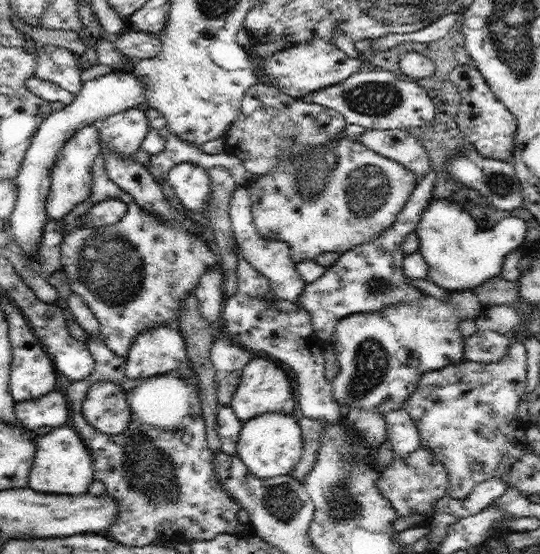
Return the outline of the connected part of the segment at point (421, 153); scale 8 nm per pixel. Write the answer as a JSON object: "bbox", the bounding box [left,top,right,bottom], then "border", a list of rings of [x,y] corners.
{"bbox":[356,129,431,181],"border":[[[405,129],[368,130],[356,137],[370,150],[402,163],[404,167],[414,171],[419,181],[431,170],[428,150],[422,140],[416,138]]]}

